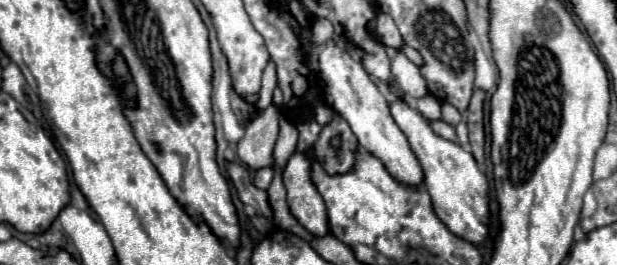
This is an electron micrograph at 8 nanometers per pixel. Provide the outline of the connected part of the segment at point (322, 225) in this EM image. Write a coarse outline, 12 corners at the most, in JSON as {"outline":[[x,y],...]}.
{"outline":[[293,154],[283,168],[287,204],[299,224],[329,234],[325,204],[309,180],[311,160]]}

